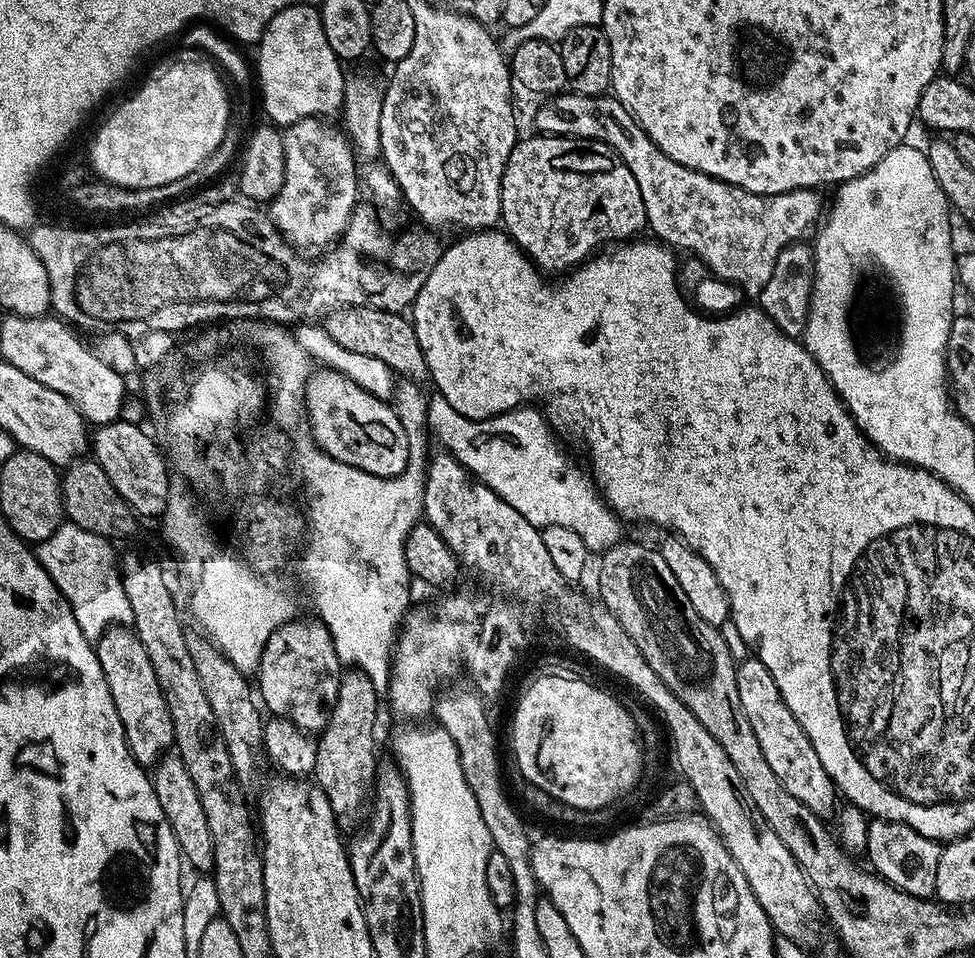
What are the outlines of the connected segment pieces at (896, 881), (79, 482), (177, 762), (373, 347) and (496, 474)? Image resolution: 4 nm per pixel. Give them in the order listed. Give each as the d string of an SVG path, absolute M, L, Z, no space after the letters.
M873 819L869 823L866 834L866 857L868 856L867 863L871 871L911 896L923 900L935 897L940 849L941 845L937 841L918 834L918 830L902 822Z
M80 458L75 464L63 469L60 481L64 514L69 521L76 523L84 530L96 535L105 536L112 542L119 542L123 536L132 536L136 532L138 517L130 505L126 503L110 486L110 478L106 478L106 470L94 458Z
M166 754L154 765L150 779L154 794L158 794L158 806L162 806L162 814L166 814L170 830L174 830L183 863L187 867L189 864L190 867L197 868L197 873L211 873L214 866L214 842L210 838L206 814L202 810L202 798L198 798L198 790L190 778L190 770L186 770L186 762L182 762L179 754Z
M349 304L336 306L325 312L328 313L322 319L322 325L326 333L330 334L343 349L378 358L397 377L417 382L429 379L426 354L422 354L422 342L418 342L416 327L407 315L378 310L370 306L350 306Z
M432 394L428 396L428 430L443 451L452 453L459 464L510 502L535 528L567 526L582 537L592 554L621 543L620 517L605 504L591 475L568 465L548 421L535 407L521 406L485 420L471 420L458 414L444 396Z

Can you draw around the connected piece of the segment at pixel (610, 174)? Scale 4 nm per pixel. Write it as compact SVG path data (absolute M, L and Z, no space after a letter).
M535 134L517 139L502 174L500 218L503 231L526 253L541 273L560 272L581 265L605 246L628 242L645 231L648 219L642 190L630 174L630 166L601 140L577 140L574 136Z

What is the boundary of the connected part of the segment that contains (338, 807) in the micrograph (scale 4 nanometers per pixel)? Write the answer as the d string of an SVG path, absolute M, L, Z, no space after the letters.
M348 670L341 675L338 702L330 722L315 741L317 762L314 773L316 783L330 800L330 810L336 815L336 825L341 833L348 834L365 823L374 796L378 775L376 768L376 711L382 708L378 689L358 670Z

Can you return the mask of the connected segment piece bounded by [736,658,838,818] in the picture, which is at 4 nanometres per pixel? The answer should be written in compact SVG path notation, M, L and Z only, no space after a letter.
M755 658L739 661L736 666L736 681L738 682L738 698L742 698L742 710L746 710L746 719L758 734L758 746L762 746L762 754L766 754L766 762L770 762L770 770L778 774L778 782L802 802L802 806L809 806L816 816L821 818L837 807L838 789L832 783L830 774L826 774L826 766L818 759L818 750L810 742L810 738L802 730L798 718L790 714L770 670L762 666L762 662Z

